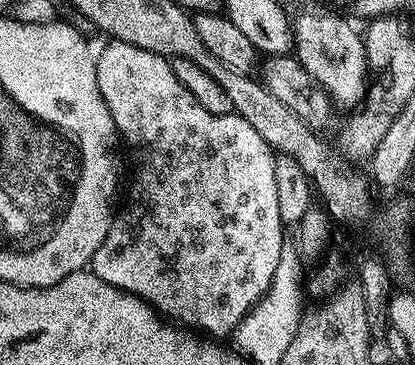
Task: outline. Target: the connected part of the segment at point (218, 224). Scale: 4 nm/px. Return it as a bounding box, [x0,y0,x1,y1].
[92,39,284,336]

